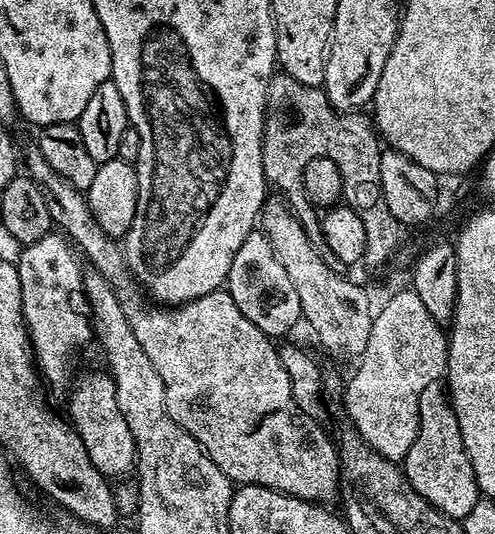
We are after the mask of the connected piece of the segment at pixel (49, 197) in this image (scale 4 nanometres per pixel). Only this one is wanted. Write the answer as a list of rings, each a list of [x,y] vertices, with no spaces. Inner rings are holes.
[[[34,146],[23,149],[22,164],[32,181],[43,187],[53,225],[79,249],[82,256],[84,251],[83,259],[92,263],[89,265],[95,272],[111,282],[134,330],[134,338],[138,338],[142,350],[146,350],[146,358],[154,362],[154,370],[158,370],[158,378],[162,378],[170,418],[174,418],[174,422],[178,422],[186,434],[193,436],[204,447],[204,453],[214,462],[214,466],[218,466],[218,470],[222,470],[222,474],[226,474],[236,486],[257,484],[313,502],[329,502],[335,496],[337,499],[341,491],[340,454],[333,437],[320,429],[323,428],[321,421],[310,418],[300,409],[290,390],[290,374],[286,374],[282,366],[277,345],[269,336],[262,334],[262,330],[258,330],[258,326],[254,326],[254,322],[250,322],[250,318],[246,318],[238,306],[234,306],[234,298],[230,298],[228,291],[217,290],[176,307],[160,307],[149,302],[140,285],[132,279],[128,264],[124,261],[123,247],[98,226],[88,205],[87,195],[66,182],[66,178],[62,178],[62,174],[58,174],[46,162],[46,158],[42,158],[42,150]]]

